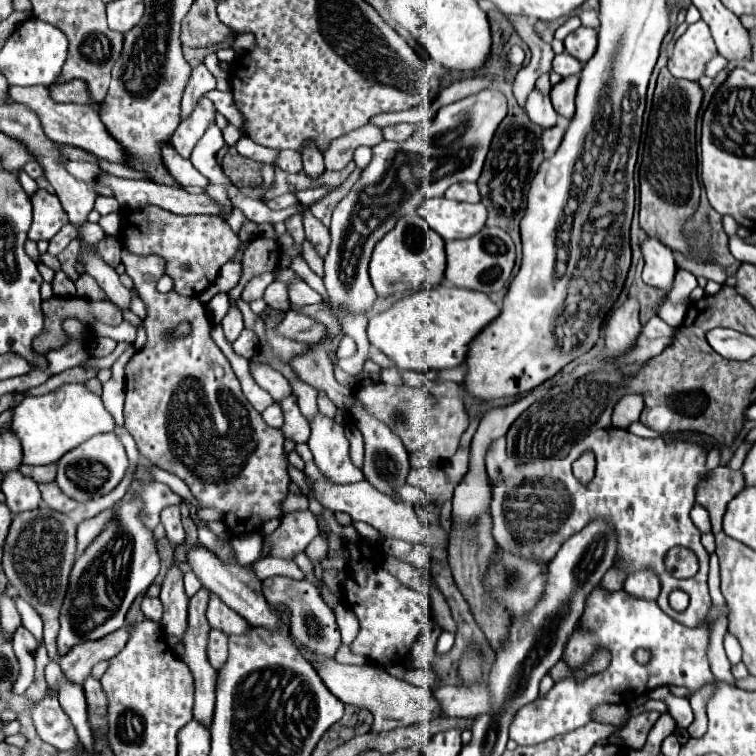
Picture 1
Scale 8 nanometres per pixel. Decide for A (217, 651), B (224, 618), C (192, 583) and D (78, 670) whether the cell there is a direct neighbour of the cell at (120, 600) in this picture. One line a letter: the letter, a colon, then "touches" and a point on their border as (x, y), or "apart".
A: apart
B: apart
C: apart
D: touches (94, 639)

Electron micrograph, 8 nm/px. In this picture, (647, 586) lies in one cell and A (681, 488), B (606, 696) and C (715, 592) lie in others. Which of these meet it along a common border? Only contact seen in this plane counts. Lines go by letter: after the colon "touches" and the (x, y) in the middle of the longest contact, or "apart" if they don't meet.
A: touches (651, 573)
B: touches (637, 596)
C: apart

